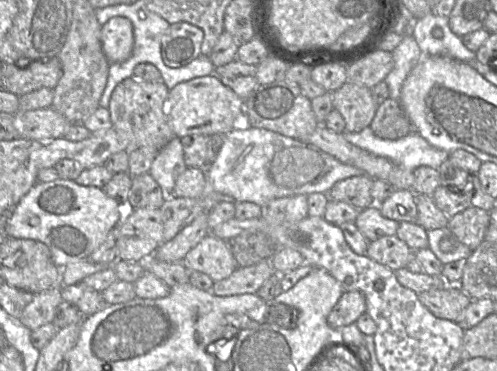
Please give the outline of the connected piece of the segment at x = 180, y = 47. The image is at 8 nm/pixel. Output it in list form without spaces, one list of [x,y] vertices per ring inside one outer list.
[[[188,22],[170,24],[162,37],[161,55],[172,68],[189,64],[201,54],[203,31]]]

